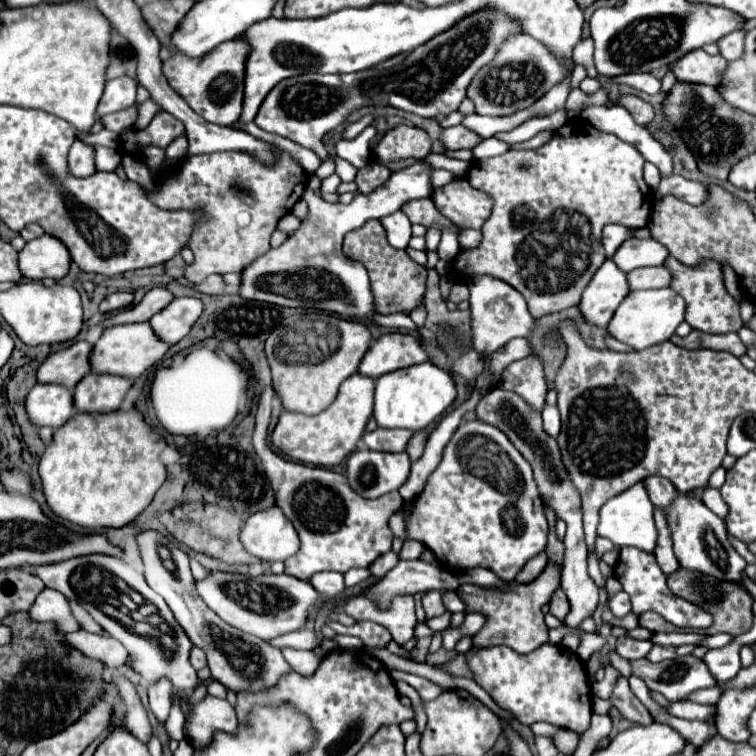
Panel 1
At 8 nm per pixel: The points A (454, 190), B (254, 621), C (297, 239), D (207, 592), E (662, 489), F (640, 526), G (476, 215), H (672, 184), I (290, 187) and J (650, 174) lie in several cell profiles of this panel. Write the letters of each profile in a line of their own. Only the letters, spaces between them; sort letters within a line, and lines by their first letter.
A G
B D
C
E
F
H
I
J

